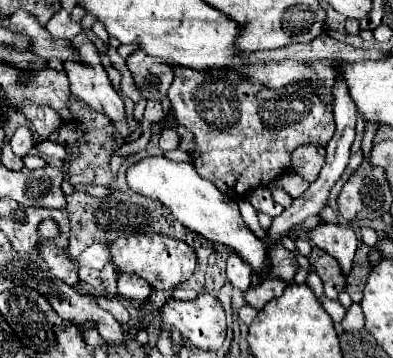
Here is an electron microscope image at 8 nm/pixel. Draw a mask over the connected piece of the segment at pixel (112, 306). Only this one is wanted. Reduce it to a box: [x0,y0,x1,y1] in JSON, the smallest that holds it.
[78,290,130,324]

